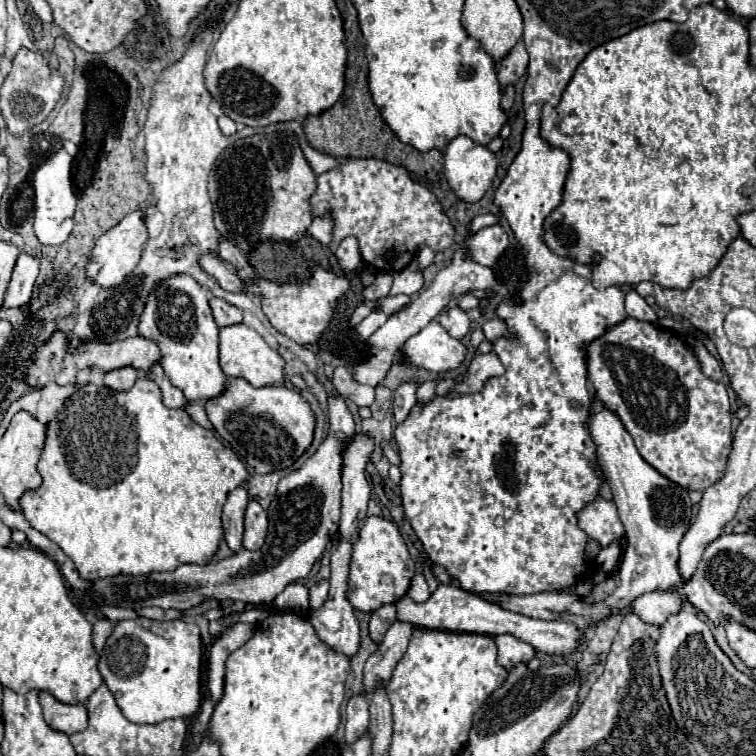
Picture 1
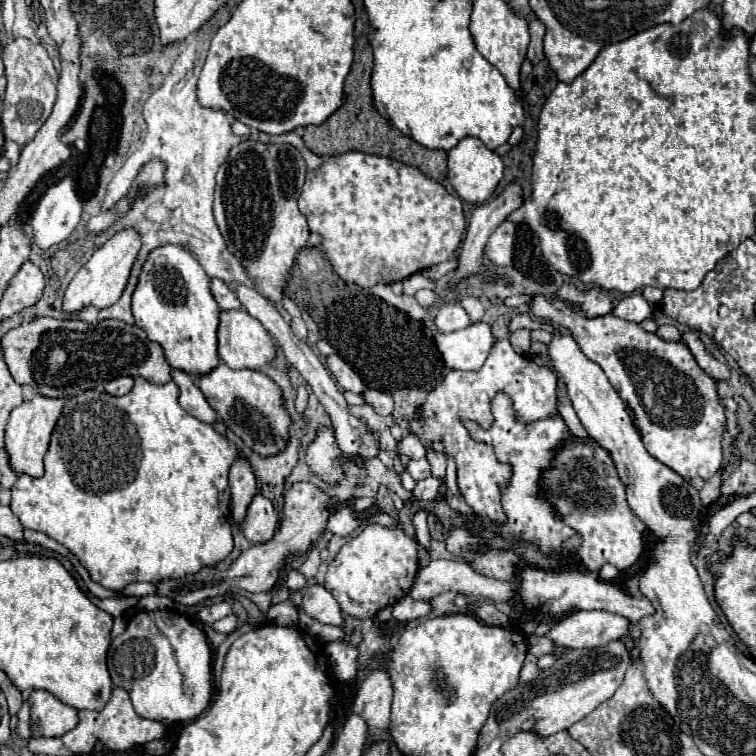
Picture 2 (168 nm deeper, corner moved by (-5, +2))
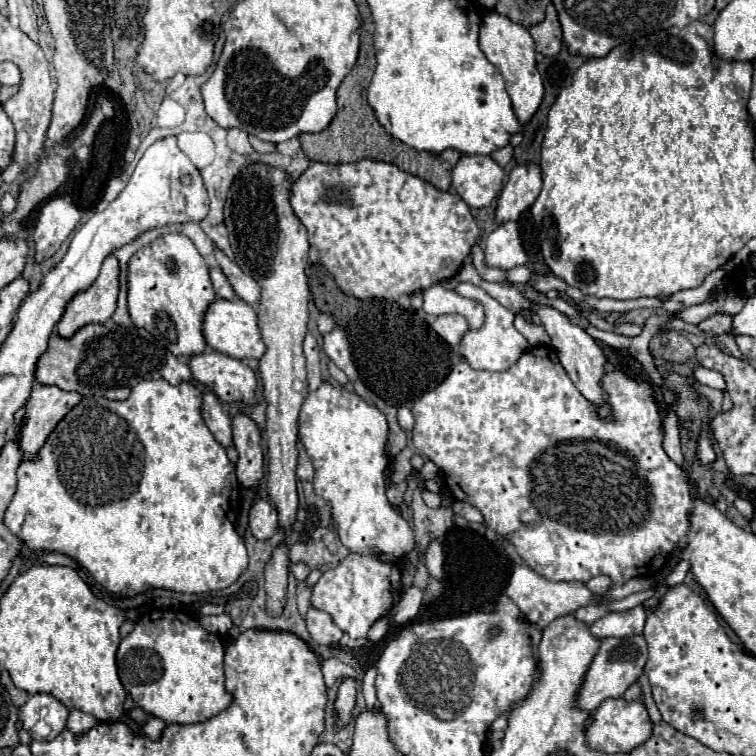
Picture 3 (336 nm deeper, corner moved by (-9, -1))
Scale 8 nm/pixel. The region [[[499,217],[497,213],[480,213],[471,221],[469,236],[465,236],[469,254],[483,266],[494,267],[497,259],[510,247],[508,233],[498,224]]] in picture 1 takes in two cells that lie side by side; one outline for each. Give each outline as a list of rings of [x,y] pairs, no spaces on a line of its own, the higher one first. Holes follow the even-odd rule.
[[[480,213],[480,215],[477,215],[473,221],[471,221],[471,225],[469,227],[469,234],[478,232],[479,230],[482,230],[483,228],[486,228],[488,226],[493,226],[498,224],[500,215],[495,213]]]
[[[500,224],[488,226],[465,236],[466,248],[475,262],[494,267],[497,259],[510,247],[507,234]]]

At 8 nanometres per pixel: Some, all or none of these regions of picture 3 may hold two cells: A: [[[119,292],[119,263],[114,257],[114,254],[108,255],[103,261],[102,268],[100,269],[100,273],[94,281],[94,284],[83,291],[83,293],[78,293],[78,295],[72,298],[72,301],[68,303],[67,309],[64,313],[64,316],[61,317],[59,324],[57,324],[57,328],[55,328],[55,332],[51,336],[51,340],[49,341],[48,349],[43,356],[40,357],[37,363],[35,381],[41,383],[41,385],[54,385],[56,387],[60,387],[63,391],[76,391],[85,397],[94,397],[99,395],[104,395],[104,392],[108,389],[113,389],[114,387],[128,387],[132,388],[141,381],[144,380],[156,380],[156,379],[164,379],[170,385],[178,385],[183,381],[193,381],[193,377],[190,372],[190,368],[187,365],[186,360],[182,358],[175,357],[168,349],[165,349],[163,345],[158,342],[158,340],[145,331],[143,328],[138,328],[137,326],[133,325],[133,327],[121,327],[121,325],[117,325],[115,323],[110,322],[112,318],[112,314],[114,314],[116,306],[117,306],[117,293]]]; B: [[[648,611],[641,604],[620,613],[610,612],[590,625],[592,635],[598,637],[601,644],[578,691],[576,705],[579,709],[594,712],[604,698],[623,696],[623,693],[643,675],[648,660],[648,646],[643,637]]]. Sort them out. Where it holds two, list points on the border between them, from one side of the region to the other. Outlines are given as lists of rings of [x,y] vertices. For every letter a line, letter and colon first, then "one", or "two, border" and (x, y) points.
A: two, border (109, 322), (91, 322), (86, 324), (70, 338), (63, 338), (54, 332)
B: two, border (642, 634), (610, 636), (601, 640)

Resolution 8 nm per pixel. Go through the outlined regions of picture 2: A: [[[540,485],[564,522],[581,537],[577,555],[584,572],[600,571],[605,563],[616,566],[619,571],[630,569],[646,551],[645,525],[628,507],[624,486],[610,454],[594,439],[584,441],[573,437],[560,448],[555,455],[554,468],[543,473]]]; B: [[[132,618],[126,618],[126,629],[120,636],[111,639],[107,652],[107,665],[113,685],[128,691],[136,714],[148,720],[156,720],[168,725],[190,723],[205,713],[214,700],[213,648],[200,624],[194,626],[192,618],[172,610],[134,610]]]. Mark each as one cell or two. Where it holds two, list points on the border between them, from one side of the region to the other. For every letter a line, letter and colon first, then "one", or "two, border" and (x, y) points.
A: one
B: one

